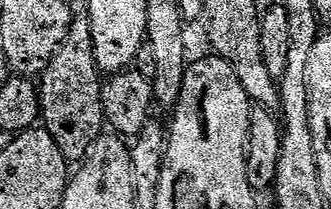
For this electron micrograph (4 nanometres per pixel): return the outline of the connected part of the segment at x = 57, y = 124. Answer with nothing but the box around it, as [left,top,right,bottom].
[40,17,104,160]

